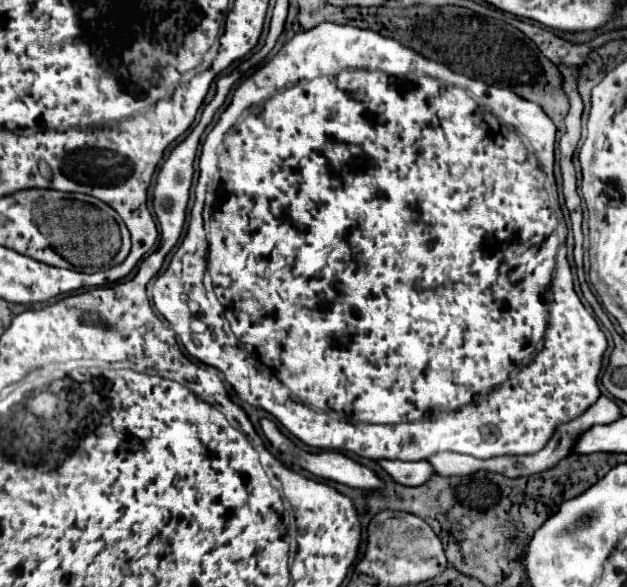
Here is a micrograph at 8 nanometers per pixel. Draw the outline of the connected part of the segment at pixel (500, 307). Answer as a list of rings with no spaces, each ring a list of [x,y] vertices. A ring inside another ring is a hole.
[[[321,23],[321,25],[317,25],[317,27],[313,27],[313,29],[305,31],[305,33],[297,33],[289,43],[285,43],[279,49],[279,53],[265,67],[257,69],[249,79],[245,79],[235,89],[231,105],[221,113],[219,121],[215,123],[215,127],[205,137],[203,147],[201,147],[201,159],[199,159],[199,181],[197,181],[197,187],[195,187],[195,197],[197,199],[193,203],[191,219],[189,219],[189,227],[187,227],[187,235],[185,235],[187,241],[175,251],[175,255],[173,255],[169,267],[167,267],[169,273],[165,271],[165,273],[161,273],[155,279],[153,289],[151,289],[153,305],[167,319],[167,323],[171,325],[171,329],[177,333],[177,337],[181,339],[181,343],[183,343],[183,347],[185,347],[185,351],[187,351],[189,357],[193,357],[193,359],[197,359],[197,361],[201,361],[205,365],[211,365],[217,371],[221,371],[225,375],[227,383],[233,387],[235,395],[243,403],[249,403],[249,405],[255,405],[259,409],[269,411],[289,433],[293,433],[299,441],[303,441],[309,447],[333,449],[333,451],[351,451],[351,453],[355,453],[359,457],[367,457],[367,459],[401,459],[401,461],[421,461],[421,459],[427,459],[429,455],[439,453],[439,451],[455,451],[455,453],[465,453],[465,455],[481,457],[481,459],[495,457],[495,455],[531,455],[531,453],[537,453],[551,439],[551,435],[555,433],[555,427],[559,423],[567,423],[569,419],[579,417],[579,413],[583,413],[587,407],[591,407],[597,401],[597,397],[599,397],[597,375],[599,375],[599,369],[601,369],[601,357],[603,357],[603,353],[607,349],[607,339],[601,333],[595,317],[591,315],[589,309],[583,307],[581,299],[573,291],[573,275],[571,275],[565,244],[568,227],[559,203],[558,188],[554,176],[554,150],[555,125],[543,113],[543,109],[537,103],[525,101],[525,99],[517,97],[509,89],[499,89],[499,87],[493,87],[493,85],[485,85],[483,81],[475,81],[475,79],[469,79],[465,75],[459,75],[459,73],[451,71],[448,65],[441,65],[437,61],[423,59],[413,49],[403,47],[395,39],[381,37],[375,31],[357,29],[357,27],[349,27],[349,25]],[[203,221],[205,221],[205,231],[207,231],[207,223],[211,223],[211,235],[219,235],[219,239],[227,239],[227,243],[231,243],[231,247],[235,247],[235,251],[237,251],[235,263],[207,263],[207,237],[205,237],[205,231],[203,231]],[[207,267],[237,267],[237,271],[209,271]],[[208,307],[224,308],[223,315],[229,321],[229,325],[231,325],[231,330],[233,331],[231,339],[233,341],[229,343],[227,339],[223,339],[221,345],[229,345],[229,347],[213,347],[211,331],[205,331],[201,335],[195,335],[191,331],[191,327],[189,327],[191,325],[191,318],[197,316],[198,310],[209,309]],[[505,381],[507,381],[507,391],[497,391],[499,383],[505,383]],[[367,421],[401,421],[401,423],[367,423]]]

